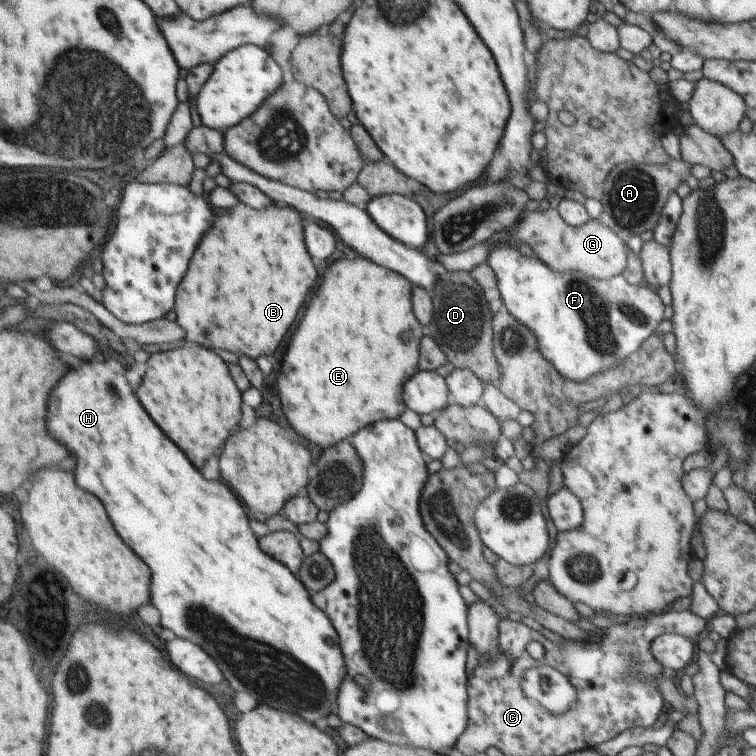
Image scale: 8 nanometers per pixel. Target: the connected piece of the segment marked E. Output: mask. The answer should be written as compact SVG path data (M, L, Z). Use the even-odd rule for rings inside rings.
M360 256L360 260L338 260L332 266L328 266L326 274L322 276L322 284L318 286L318 290L316 290L314 298L310 300L310 304L308 304L302 320L296 326L298 330L294 330L292 336L290 336L286 354L282 358L282 368L280 368L280 374L278 374L278 394L280 394L282 406L284 406L286 420L292 424L292 428L300 436L304 436L306 440L310 440L310 442L326 448L330 444L336 444L336 442L340 442L340 440L356 434L360 428L370 427L377 421L401 418L401 415L407 409L403 402L404 384L420 371L420 345L426 335L425 329L420 325L416 316L414 316L412 294L410 282L404 276L400 276L400 274L396 274L392 270L386 270L386 268L374 264L372 260L366 260L362 256Z

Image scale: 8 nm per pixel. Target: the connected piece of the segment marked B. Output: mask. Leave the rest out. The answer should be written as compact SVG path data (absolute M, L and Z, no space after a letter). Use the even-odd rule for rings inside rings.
M211 203L209 205L213 208L211 226L214 228L206 230L206 238L203 236L200 240L202 244L194 252L188 271L178 286L175 322L183 329L187 344L202 344L206 348L226 350L252 360L274 354L318 278L312 258L304 246L304 220L287 205L272 206L268 210L252 210L243 203L224 210L219 210Z

